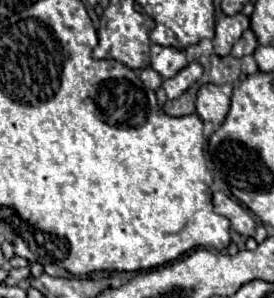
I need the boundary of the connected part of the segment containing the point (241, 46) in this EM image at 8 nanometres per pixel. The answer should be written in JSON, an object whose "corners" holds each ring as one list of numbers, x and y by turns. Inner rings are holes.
{"corners":[[246,30,244,36,234,44,232,56,234,56,234,58,242,58,242,56,246,56,246,54,252,54,254,48,256,48,256,44,258,44,258,42,256,42,254,32,252,32,252,30]]}

